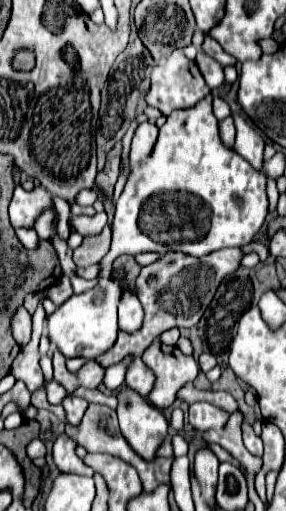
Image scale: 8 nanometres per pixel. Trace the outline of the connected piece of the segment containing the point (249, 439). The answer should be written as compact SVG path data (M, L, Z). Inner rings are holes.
M242 424L242 437L243 443L249 453L253 453L253 455L259 455L259 457L263 455L263 441L261 441L261 437L257 437L257 435L255 435L251 424Z

